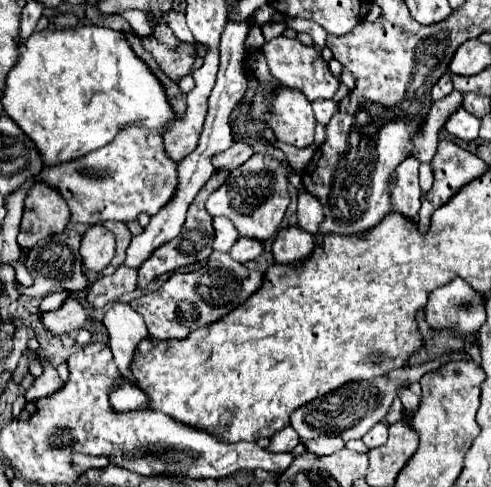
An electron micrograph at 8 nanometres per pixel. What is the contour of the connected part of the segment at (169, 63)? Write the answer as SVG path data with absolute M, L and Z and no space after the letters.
M152 36L142 38L142 42L144 42L144 48L156 58L156 62L174 82L180 82L182 76L190 74L190 68L196 58L196 50L190 44L180 44L176 50L170 50L166 44L158 42Z

